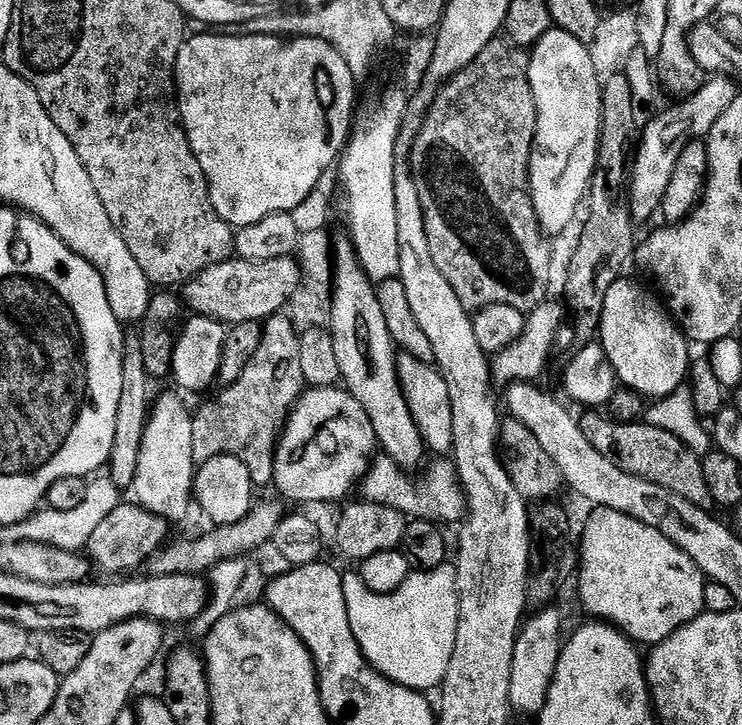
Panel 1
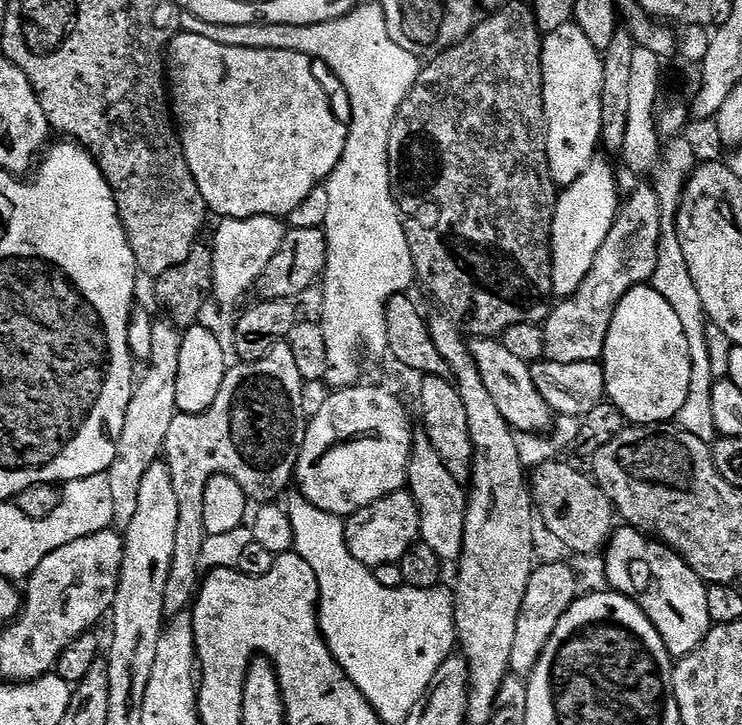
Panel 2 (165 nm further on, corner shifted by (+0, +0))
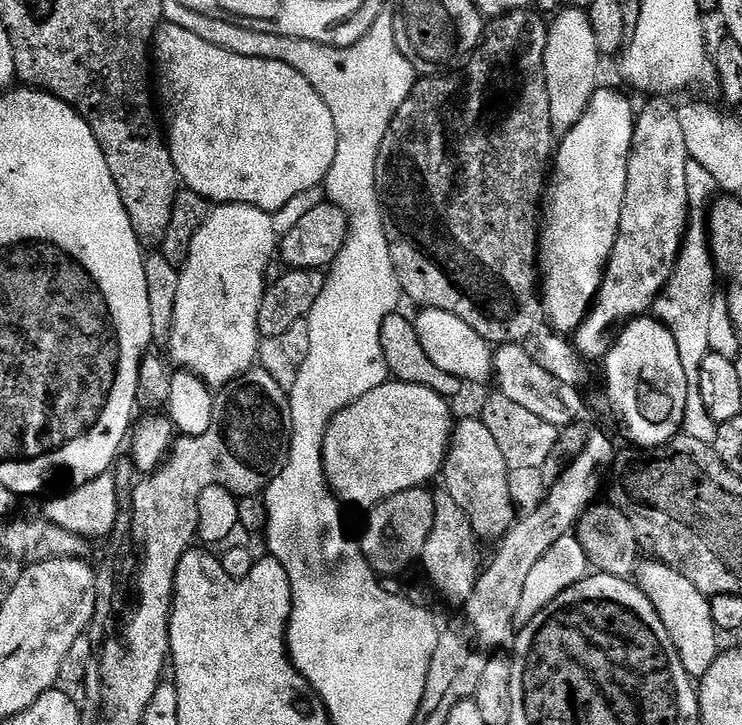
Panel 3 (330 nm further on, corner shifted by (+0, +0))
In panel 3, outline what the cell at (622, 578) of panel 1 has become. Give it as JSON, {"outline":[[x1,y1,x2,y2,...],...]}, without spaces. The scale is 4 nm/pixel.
{"outline":[[655,558,645,559,637,567,634,583,642,590,642,594,646,594,646,598,650,598,654,610,658,610,658,618,662,618,662,626,666,626,678,650,678,658,682,658,682,666,688,671,689,676,704,676,710,670,710,666,714,666,718,655,718,629,714,626,714,618,710,614,709,597,702,595,698,586,690,582,690,578,678,574,678,570]]}

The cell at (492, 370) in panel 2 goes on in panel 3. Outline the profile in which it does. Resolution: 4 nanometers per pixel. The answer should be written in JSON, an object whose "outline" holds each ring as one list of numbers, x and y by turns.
{"outline":[[420,308,414,316,418,342,422,342,422,350,426,350,426,358,438,366,438,370,446,370,446,374,457,376,460,380,472,384,489,383,494,372,494,348,471,326,466,326,458,314,446,314,446,310,437,308]]}

